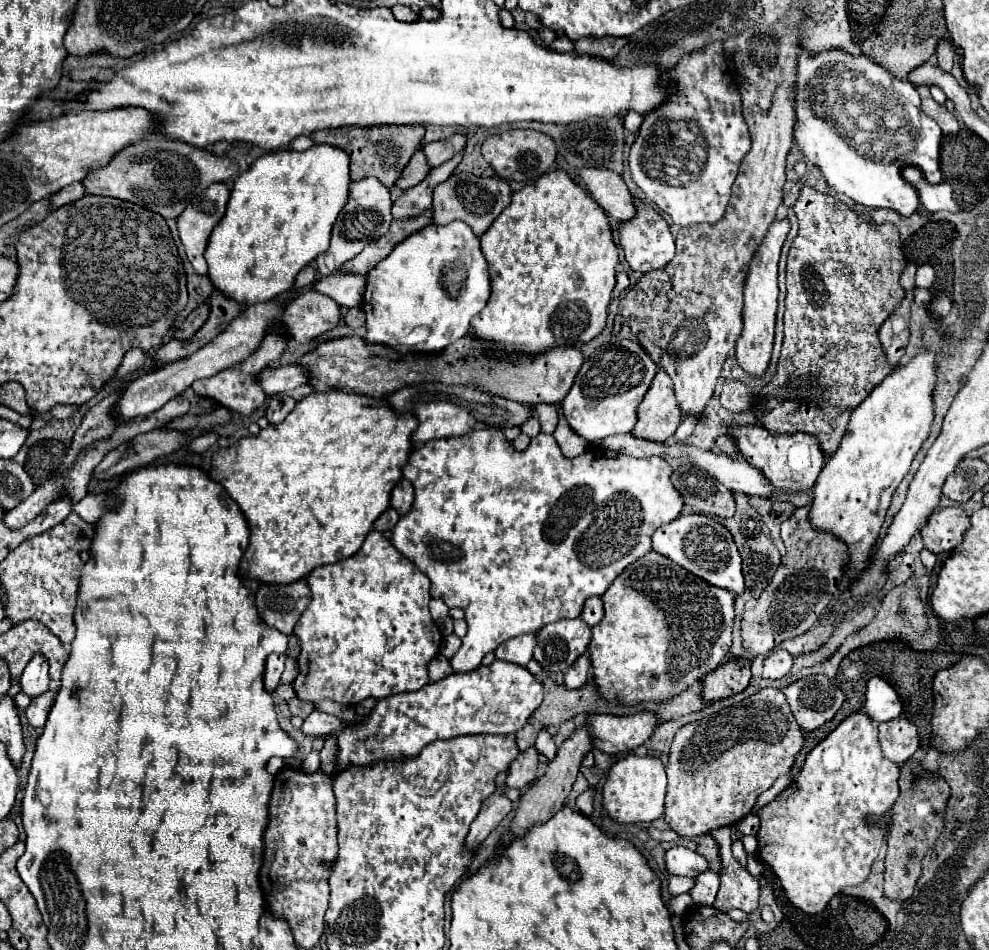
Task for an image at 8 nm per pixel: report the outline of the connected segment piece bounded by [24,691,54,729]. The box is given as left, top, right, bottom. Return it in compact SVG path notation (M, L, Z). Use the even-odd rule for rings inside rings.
M48 691L46 695L40 695L38 699L32 699L32 703L28 705L24 715L34 729L40 729L46 723L46 717L48 717L48 711L50 711L52 703L54 703L54 693L52 691Z

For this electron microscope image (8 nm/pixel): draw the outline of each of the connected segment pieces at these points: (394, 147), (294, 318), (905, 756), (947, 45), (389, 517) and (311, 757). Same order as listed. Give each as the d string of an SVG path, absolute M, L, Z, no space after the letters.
M340 127L340 129L322 129L314 131L310 139L314 143L328 143L344 149L350 155L350 177L360 181L366 177L376 177L388 189L396 185L404 167L412 159L414 151L420 147L424 127Z
M304 291L288 303L282 315L288 333L302 345L312 343L326 331L332 331L340 323L340 307L332 299L324 299L316 291Z
M898 717L894 721L886 721L886 723L880 723L878 725L878 731L880 731L880 745L882 745L882 753L902 765L904 761L908 761L920 741L918 741L918 729L912 721L908 721L906 717Z
M942 39L940 45L938 45L936 55L938 55L938 65L940 65L944 71L950 71L950 69L952 69L952 63L954 63L954 55L956 55L956 53L954 53L954 43Z
M390 507L390 509L384 511L384 513L380 515L380 519L374 523L374 529L382 531L384 535L388 535L388 533L394 529L394 525L398 523L398 519L400 519L400 515Z
M311 751L308 756L302 761L301 770L304 773L313 773L319 769L320 766L320 757L319 753Z

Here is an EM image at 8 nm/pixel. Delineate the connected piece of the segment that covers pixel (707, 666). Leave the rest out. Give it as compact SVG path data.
M650 551L646 553L642 559L638 559L638 563L634 563L634 567L626 567L626 571L622 571L622 575L618 575L618 579L614 579L614 583L608 587L606 595L602 595L604 601L604 617L602 621L592 629L592 641L588 647L590 653L590 661L592 661L592 669L594 669L594 679L596 685L604 691L606 699L614 701L614 703L622 703L622 705L634 705L638 701L664 701L672 695L678 695L680 691L688 689L694 681L702 681L710 671L714 671L722 657L728 653L730 645L732 645L732 621L734 621L734 593L710 585L706 583L702 577L686 571L684 567L674 565L674 561Z

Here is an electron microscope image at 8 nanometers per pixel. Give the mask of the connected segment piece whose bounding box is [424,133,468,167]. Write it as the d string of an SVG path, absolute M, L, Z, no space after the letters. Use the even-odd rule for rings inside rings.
M456 133L448 139L442 139L442 141L432 141L432 143L426 143L424 145L424 153L426 153L426 159L432 167L438 167L442 163L446 163L448 159L452 159L454 155L458 155L460 151L464 151L466 147L466 135L464 133Z

